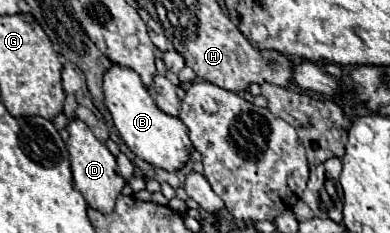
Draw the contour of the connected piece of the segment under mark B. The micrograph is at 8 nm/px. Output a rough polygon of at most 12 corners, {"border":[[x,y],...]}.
{"border":[[114,64],[104,98],[138,158],[180,170],[194,146],[134,70]]}

